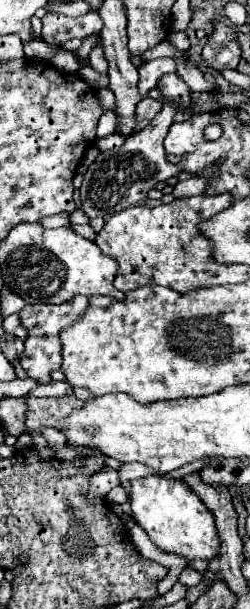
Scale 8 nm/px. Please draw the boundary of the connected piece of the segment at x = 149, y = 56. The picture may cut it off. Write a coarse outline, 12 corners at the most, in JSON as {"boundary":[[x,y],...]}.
{"boundary":[[169,40],[143,52],[139,58],[149,62],[153,58],[173,58],[177,50]]}

